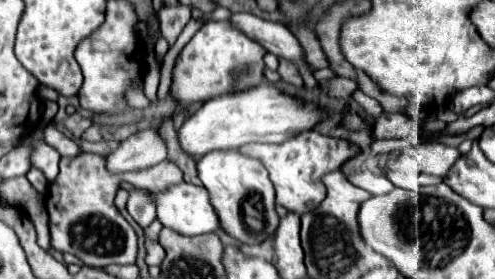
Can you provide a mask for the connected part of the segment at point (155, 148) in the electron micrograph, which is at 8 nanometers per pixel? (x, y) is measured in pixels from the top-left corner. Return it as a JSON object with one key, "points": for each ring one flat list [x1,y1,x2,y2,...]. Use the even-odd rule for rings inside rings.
{"points":[[147,128,131,134,121,146,107,156,107,168,111,172,141,170,159,164,167,158,167,146,159,128]]}

